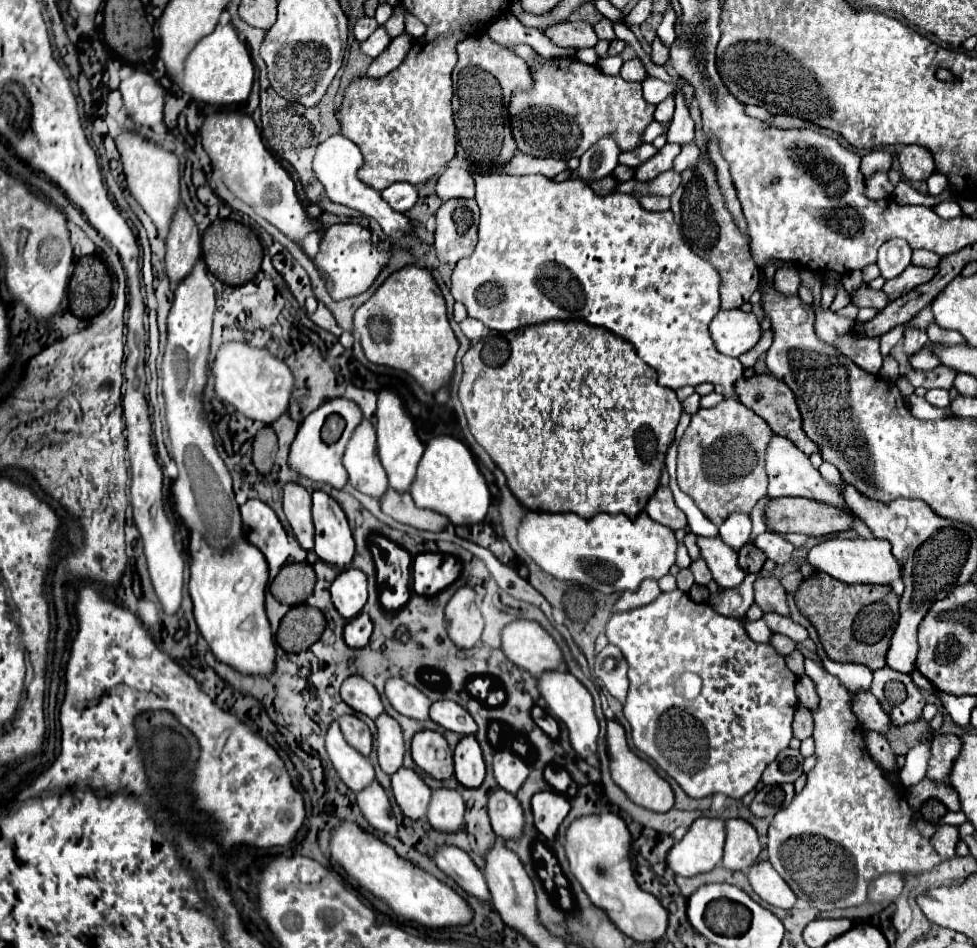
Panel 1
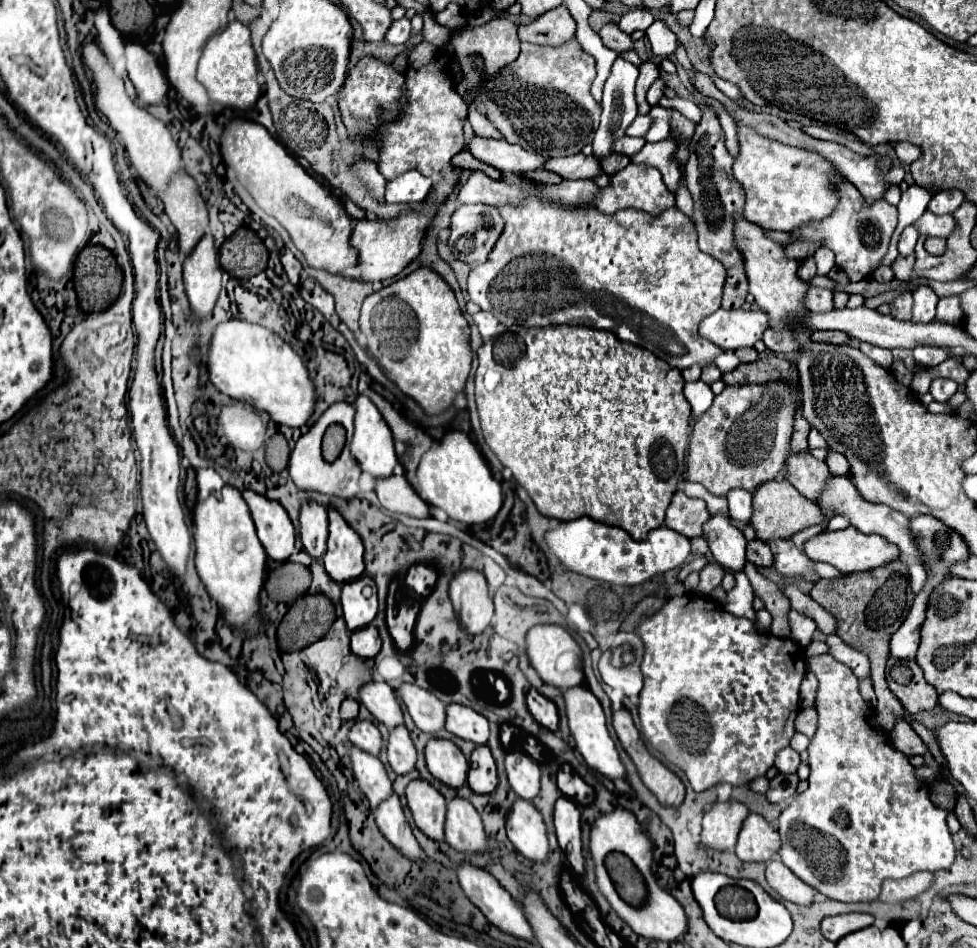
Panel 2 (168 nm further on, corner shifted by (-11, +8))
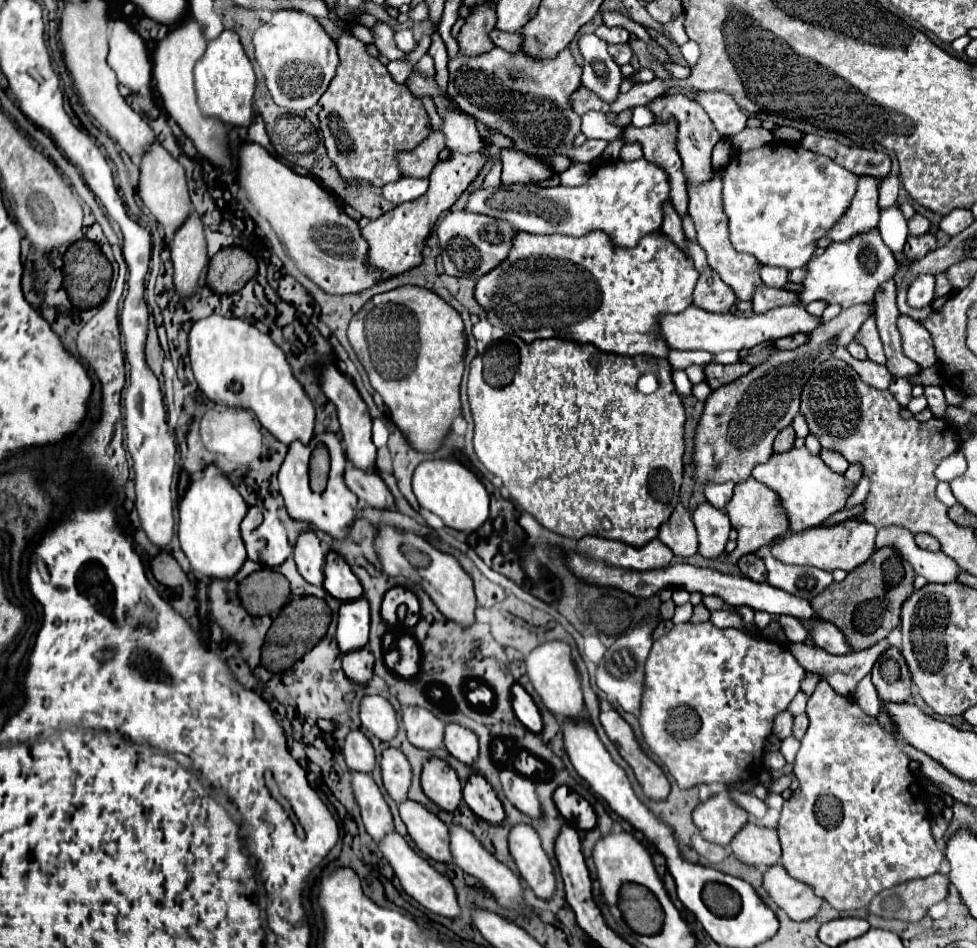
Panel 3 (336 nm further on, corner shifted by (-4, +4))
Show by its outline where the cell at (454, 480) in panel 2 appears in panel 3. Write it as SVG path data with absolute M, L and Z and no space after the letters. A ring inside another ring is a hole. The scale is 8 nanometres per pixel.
M423 461L413 475L413 493L423 509L435 513L447 527L457 531L471 533L489 517L489 495L483 483L459 461Z

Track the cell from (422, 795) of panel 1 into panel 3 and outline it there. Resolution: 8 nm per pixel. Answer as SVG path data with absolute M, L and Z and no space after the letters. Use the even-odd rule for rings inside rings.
M409 799L399 805L399 813L403 823L407 825L411 839L429 859L439 863L451 863L449 829L441 819L437 819L423 805Z

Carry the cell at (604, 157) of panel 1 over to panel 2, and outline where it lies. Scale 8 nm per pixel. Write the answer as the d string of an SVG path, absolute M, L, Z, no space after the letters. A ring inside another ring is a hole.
M618 57L612 65L612 73L604 85L604 97L602 97L602 121L600 121L600 127L596 129L596 135L594 135L594 157L598 159L604 159L608 155L614 153L614 141L622 139L622 135L626 135L626 129L628 125L634 121L634 117L638 115L638 109L636 109L636 101L634 101L634 85L636 85L636 77L638 77L638 67L632 65L630 61Z

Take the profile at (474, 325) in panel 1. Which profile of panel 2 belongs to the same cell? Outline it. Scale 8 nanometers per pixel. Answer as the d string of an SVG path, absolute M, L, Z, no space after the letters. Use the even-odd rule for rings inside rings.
M478 311L474 315L474 323L476 323L476 327L478 327L484 341L490 341L498 335L498 319L488 311Z

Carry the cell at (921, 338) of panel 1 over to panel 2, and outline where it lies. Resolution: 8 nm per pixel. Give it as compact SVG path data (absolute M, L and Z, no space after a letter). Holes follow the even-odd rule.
M920 285L914 291L914 309L912 309L912 321L914 323L930 323L936 315L936 303L938 297L928 285Z

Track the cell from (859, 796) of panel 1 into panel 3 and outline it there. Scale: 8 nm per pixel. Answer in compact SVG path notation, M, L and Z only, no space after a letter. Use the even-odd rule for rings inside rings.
M823 679L819 681L815 693L807 701L807 717L809 717L809 729L801 739L801 749L799 749L795 765L793 765L793 773L799 779L799 789L791 795L791 799L787 799L783 803L781 821L779 821L779 827L777 827L781 849L783 849L781 865L787 869L787 873L793 879L799 879L799 881L811 885L815 889L815 895L825 899L827 903L831 903L837 911L867 907L877 893L881 893L881 891L885 891L893 885L899 885L903 881L911 881L915 877L929 877L929 875L917 875L917 873L931 873L931 875L937 873L939 865L943 861L943 851L937 847L937 843L931 835L931 827L929 827L929 819L927 819L927 807L925 807L923 797L921 797L921 787L915 781L913 773L909 771L909 757L903 751L901 741L897 741L893 733L885 731L875 717L869 717L867 713L863 713L863 709L853 699L839 697L831 689L831 685Z

